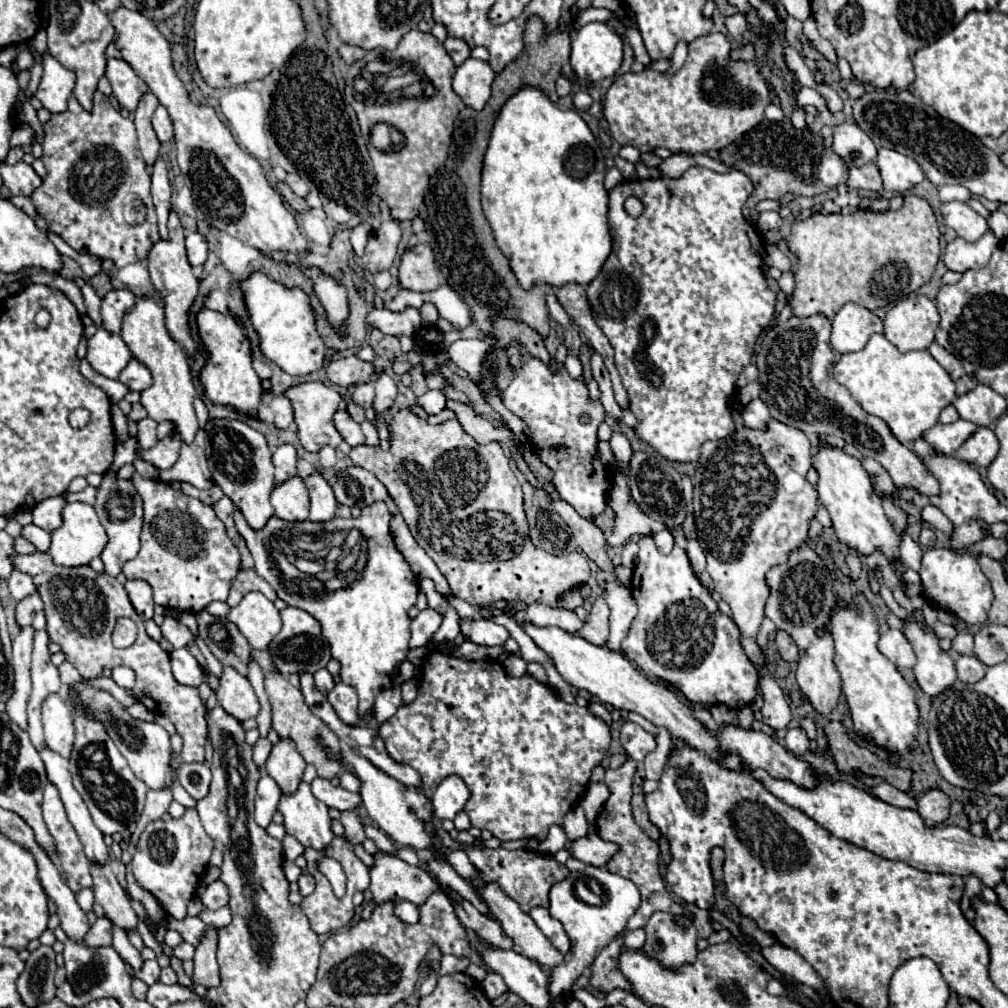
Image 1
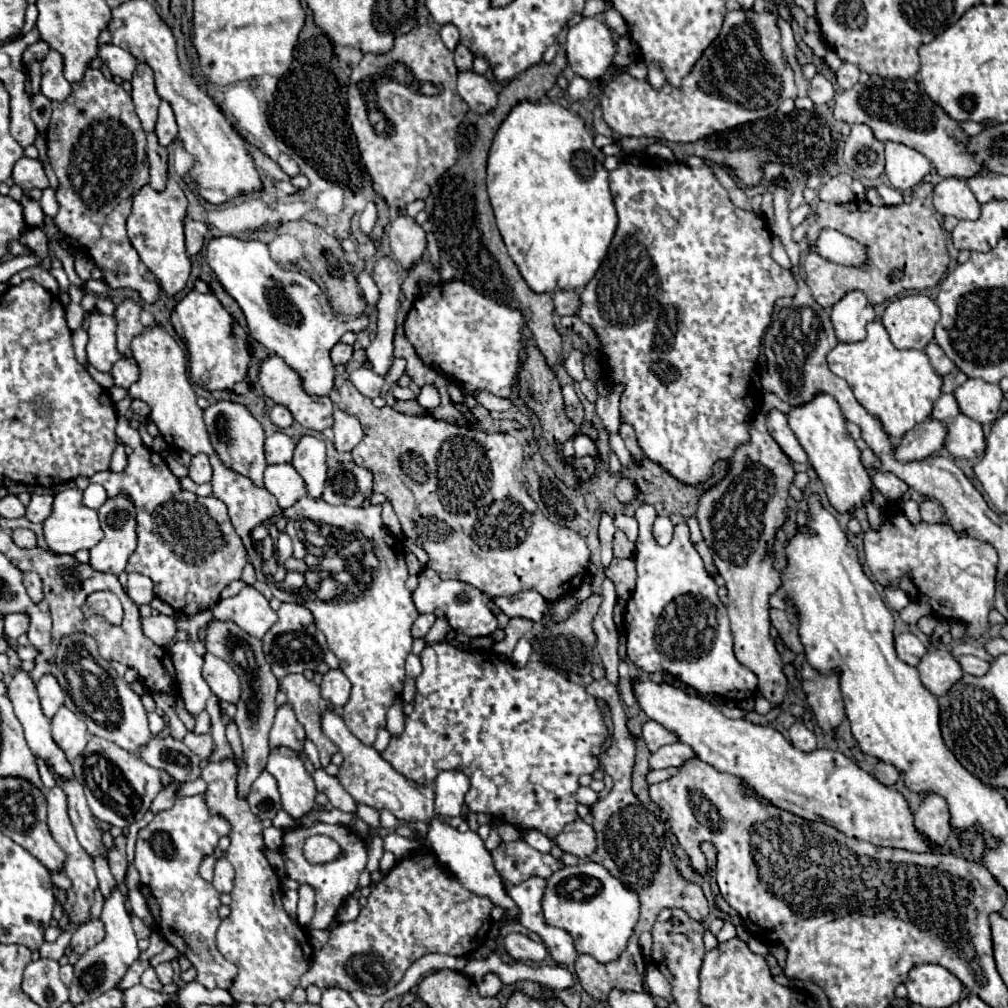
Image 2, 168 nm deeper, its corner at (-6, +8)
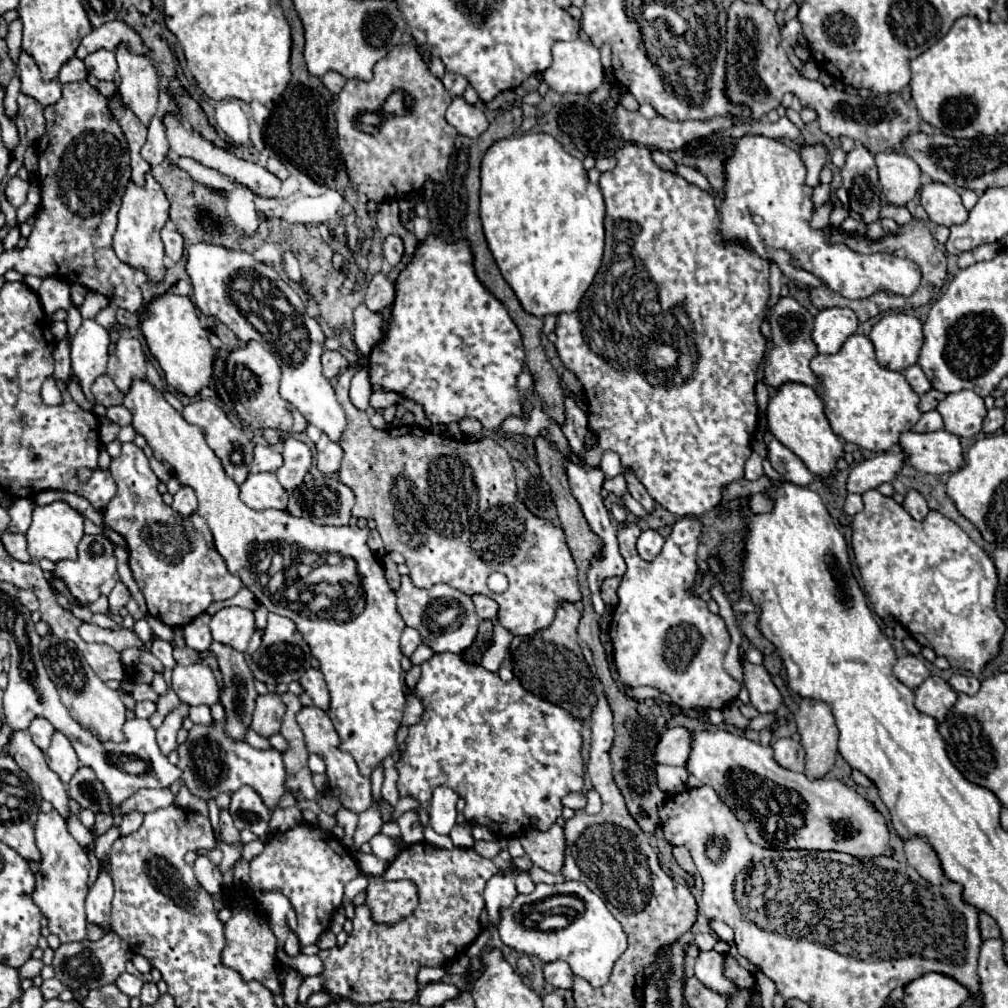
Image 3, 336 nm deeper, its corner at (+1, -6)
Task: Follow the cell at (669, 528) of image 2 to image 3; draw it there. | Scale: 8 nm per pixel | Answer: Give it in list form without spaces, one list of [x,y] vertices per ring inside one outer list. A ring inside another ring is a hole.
[[[643,531],[637,539],[637,551],[645,561],[653,561],[663,549],[663,537],[657,531]]]

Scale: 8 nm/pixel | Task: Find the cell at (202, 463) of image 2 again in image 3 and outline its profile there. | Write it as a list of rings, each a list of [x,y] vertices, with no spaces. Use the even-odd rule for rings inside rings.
[[[181,487],[175,495],[173,495],[173,503],[171,503],[171,509],[177,511],[179,515],[187,517],[187,515],[193,515],[197,511],[199,503],[197,503],[197,495],[191,487]]]

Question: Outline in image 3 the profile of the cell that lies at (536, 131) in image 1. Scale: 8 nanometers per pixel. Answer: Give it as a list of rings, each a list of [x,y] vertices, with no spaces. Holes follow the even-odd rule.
[[[523,133],[489,147],[481,161],[481,221],[487,245],[503,279],[531,315],[559,315],[579,307],[603,259],[605,203],[601,189],[587,179],[587,169],[551,135]]]

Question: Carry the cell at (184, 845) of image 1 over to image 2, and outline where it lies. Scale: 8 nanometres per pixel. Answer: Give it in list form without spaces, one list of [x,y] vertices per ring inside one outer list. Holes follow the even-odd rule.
[[[204,795],[180,797],[174,807],[162,811],[154,821],[138,831],[136,839],[136,869],[140,871],[140,891],[148,901],[156,931],[184,953],[198,969],[196,981],[204,987],[228,989],[236,977],[236,965],[226,961],[216,949],[216,929],[220,925],[218,891],[200,877],[198,867],[206,855],[212,855],[218,839],[230,833],[230,823],[222,817],[212,817]]]

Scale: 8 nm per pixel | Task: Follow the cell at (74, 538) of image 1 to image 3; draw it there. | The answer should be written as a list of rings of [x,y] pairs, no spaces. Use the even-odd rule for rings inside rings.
[[[65,501],[37,505],[33,509],[33,521],[31,521],[31,527],[27,529],[25,537],[27,537],[27,551],[33,559],[43,559],[43,557],[49,561],[77,559],[77,545],[83,537],[83,519]]]

